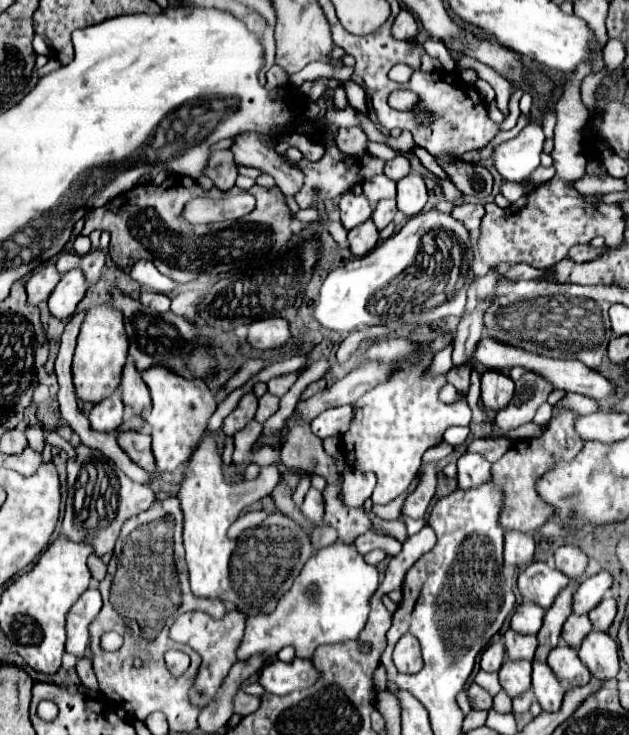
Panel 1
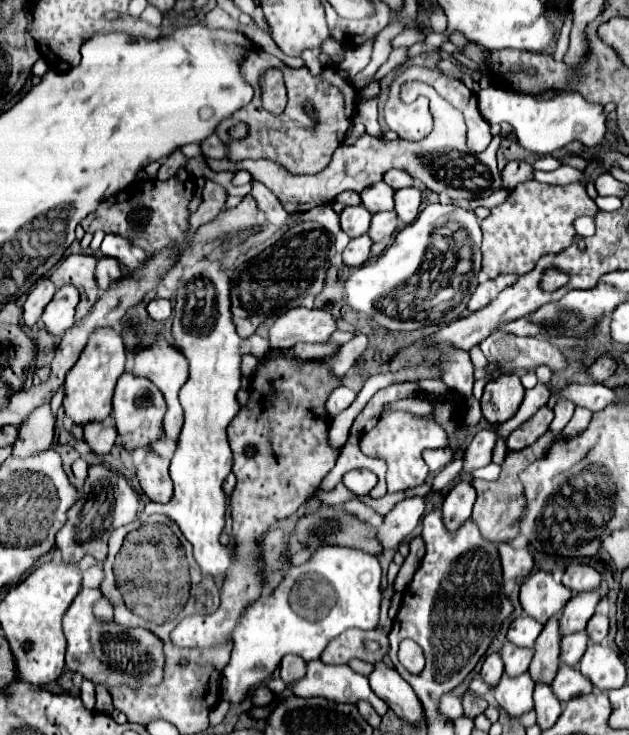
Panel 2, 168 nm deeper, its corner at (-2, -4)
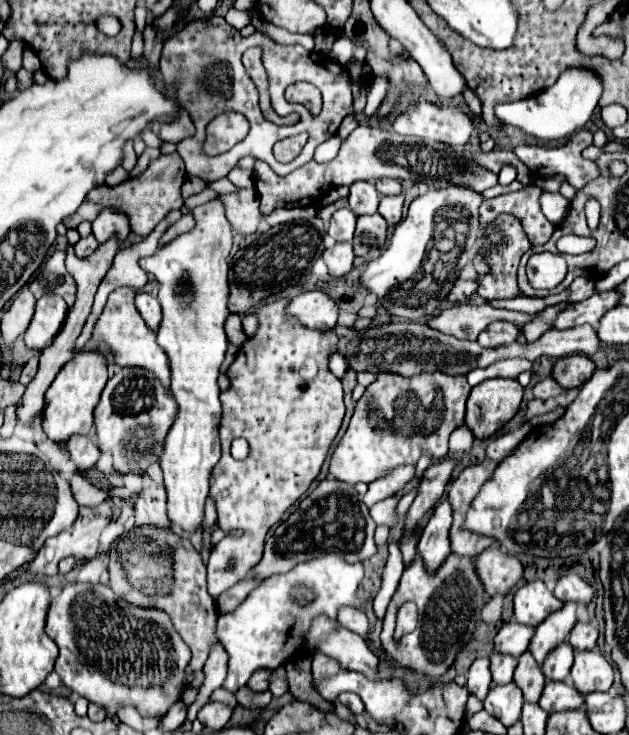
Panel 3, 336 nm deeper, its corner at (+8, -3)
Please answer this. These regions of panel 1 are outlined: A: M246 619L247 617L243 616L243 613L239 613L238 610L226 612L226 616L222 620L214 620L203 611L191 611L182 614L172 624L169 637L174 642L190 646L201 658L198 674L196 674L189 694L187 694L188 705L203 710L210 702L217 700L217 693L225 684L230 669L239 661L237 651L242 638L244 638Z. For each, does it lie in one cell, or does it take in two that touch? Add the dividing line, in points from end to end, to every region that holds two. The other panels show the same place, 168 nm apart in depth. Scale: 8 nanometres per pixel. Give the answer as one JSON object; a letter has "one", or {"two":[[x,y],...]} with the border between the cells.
{"A":"one"}

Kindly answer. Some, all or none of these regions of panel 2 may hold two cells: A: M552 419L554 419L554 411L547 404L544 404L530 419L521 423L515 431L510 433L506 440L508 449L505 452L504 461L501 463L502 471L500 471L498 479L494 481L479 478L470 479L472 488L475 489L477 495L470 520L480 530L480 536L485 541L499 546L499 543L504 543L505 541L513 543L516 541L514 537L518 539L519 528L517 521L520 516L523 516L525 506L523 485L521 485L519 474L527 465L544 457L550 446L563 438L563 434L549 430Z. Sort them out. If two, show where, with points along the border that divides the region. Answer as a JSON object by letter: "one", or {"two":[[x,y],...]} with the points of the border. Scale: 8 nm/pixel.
{"A":{"two":[[548,430],[527,446],[518,449],[508,449]]}}

